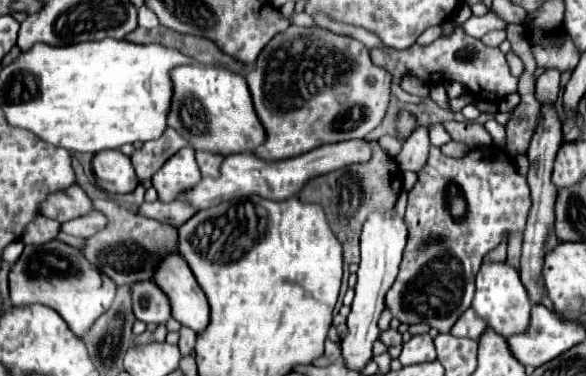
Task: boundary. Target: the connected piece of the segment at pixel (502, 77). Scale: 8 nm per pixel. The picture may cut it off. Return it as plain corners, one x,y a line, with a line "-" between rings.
460,27
452,33
452,37
440,37
434,43
420,47
414,45
406,51
394,51
394,49
372,49
370,51
372,63
386,69
394,79
400,79
404,73
412,73
424,83
438,83
438,81
458,81
464,85
464,89
480,101
494,101
508,97
510,93
518,91
518,77
510,73
510,67
506,63
506,55
500,49
486,47
480,39
464,35

